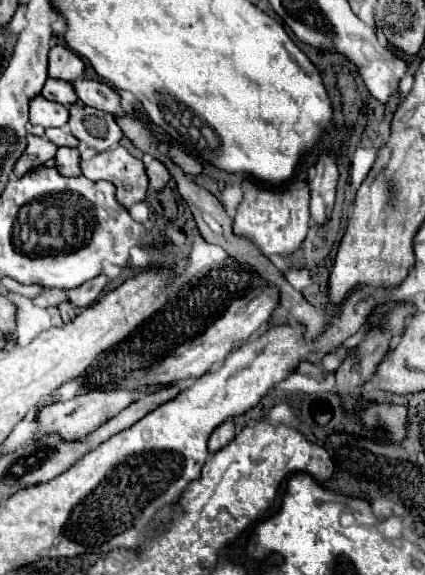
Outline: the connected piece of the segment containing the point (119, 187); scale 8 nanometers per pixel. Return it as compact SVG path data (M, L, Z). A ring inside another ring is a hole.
M118 146L114 150L106 150L106 152L100 152L96 154L94 158L90 160L82 160L82 170L84 170L84 176L90 178L90 180L108 180L116 186L116 196L118 200L124 204L124 206L134 206L138 202L144 202L146 200L146 192L148 192L148 176L144 172L144 164L142 160L134 158L126 148Z

